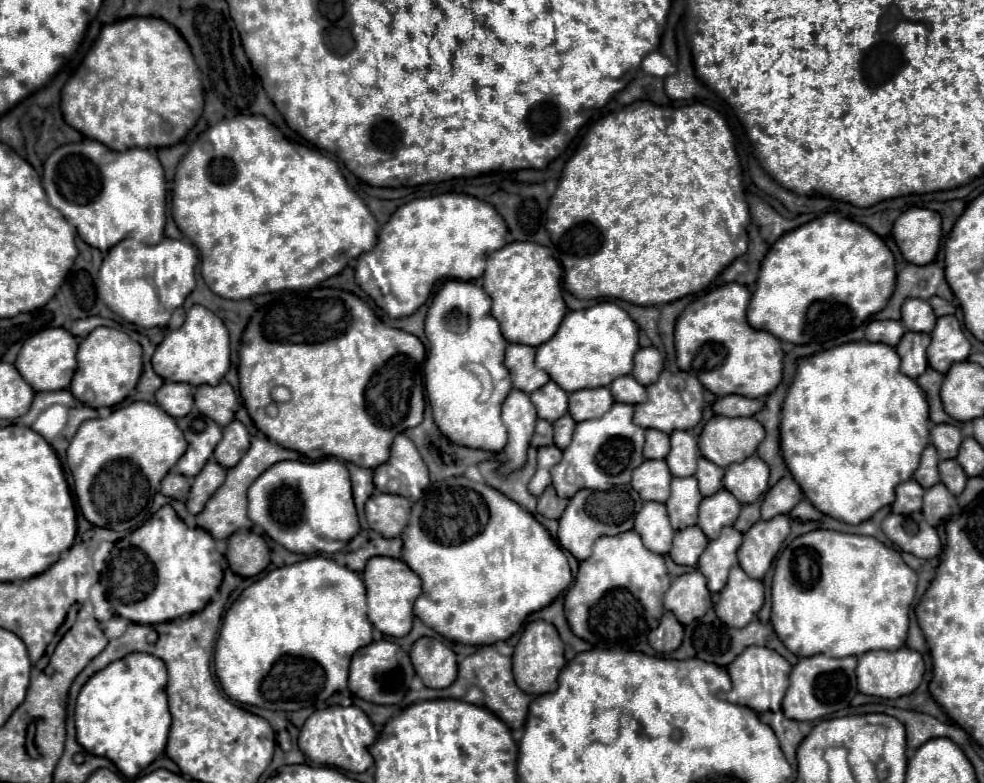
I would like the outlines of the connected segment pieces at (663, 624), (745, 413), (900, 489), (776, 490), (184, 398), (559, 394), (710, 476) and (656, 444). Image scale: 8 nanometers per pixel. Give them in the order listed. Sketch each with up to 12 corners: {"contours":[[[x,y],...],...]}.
{"contours":[[[670,611],[662,615],[648,643],[658,653],[672,653],[684,637]],[[740,395],[718,397],[712,405],[716,415],[750,417],[760,411],[760,399]],[[914,479],[896,487],[892,511],[910,515],[922,509],[924,489]],[[786,473],[762,501],[762,517],[788,515],[802,499]],[[164,383],[156,403],[180,419],[194,405],[194,389],[188,383]],[[554,381],[530,399],[538,417],[550,423],[568,411],[568,393]],[[700,457],[698,479],[704,497],[722,489],[724,469]],[[646,429],[644,459],[664,459],[670,437]]]}

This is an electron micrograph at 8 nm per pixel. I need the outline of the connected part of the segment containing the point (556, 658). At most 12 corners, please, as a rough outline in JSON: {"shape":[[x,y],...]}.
{"shape":[[546,621],[526,625],[514,647],[516,685],[556,689],[564,643]]}

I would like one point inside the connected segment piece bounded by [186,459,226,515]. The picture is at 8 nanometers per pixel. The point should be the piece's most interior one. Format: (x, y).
(204, 485)

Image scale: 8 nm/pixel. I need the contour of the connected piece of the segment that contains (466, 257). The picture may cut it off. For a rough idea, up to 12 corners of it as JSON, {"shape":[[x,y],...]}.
{"shape":[[442,193],[392,213],[355,281],[408,317],[506,245],[490,203]]}

